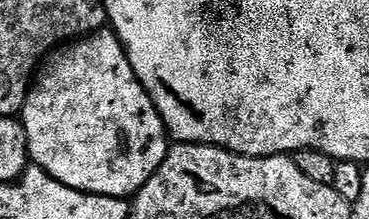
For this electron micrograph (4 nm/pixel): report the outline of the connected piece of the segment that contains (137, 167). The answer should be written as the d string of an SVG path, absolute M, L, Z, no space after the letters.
M107 27L100 29L97 33L92 33L64 44L62 47L54 50L42 62L41 68L31 86L31 92L27 94L27 101L23 104L21 124L24 131L27 132L27 152L34 164L40 165L53 179L57 179L77 191L96 193L102 197L134 198L139 189L145 187L148 179L159 170L161 163L167 157L169 148L169 134L166 127L163 126L163 120L153 103L153 99L147 94L143 84L137 79L137 75L127 58L127 53L124 51L122 43L119 42L118 35Z

